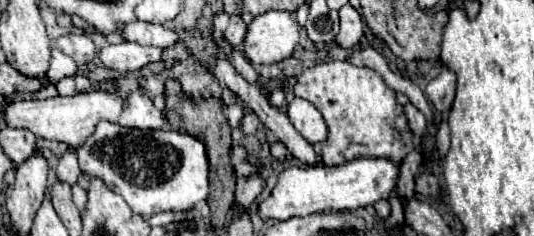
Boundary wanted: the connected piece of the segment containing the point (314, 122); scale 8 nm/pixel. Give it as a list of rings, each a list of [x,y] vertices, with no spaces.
[[[295,98],[289,106],[287,106],[287,114],[291,124],[295,126],[295,130],[309,142],[309,144],[317,144],[317,142],[325,142],[327,140],[327,124],[321,116],[321,112],[307,100],[303,98]]]

